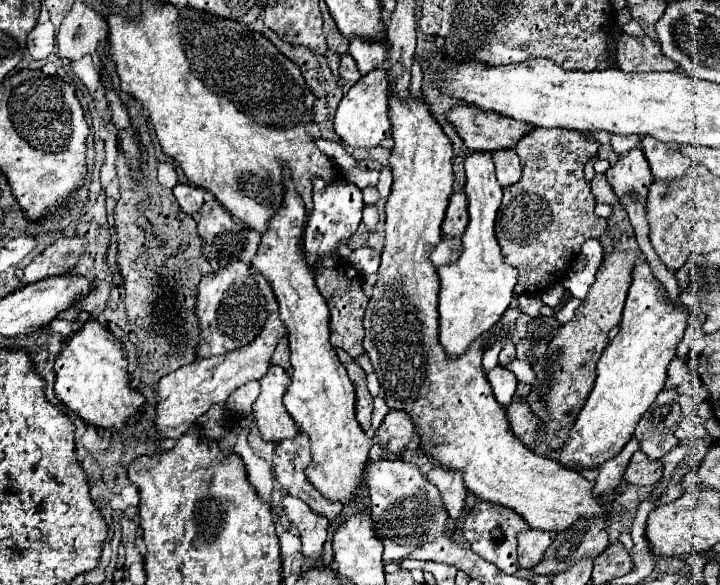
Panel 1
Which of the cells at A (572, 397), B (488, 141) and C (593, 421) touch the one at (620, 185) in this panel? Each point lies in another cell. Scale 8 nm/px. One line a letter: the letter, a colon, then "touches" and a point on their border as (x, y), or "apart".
A: touches (627, 215)
B: apart
C: touches (656, 277)

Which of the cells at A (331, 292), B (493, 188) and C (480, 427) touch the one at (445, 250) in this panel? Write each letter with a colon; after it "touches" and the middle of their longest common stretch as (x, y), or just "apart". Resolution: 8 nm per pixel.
A: apart
B: touches (457, 259)
C: touches (430, 254)

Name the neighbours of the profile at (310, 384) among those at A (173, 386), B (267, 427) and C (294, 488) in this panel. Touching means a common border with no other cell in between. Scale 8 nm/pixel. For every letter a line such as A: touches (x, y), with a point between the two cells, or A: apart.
A: touches (276, 300)
B: touches (284, 404)
C: touches (306, 474)

